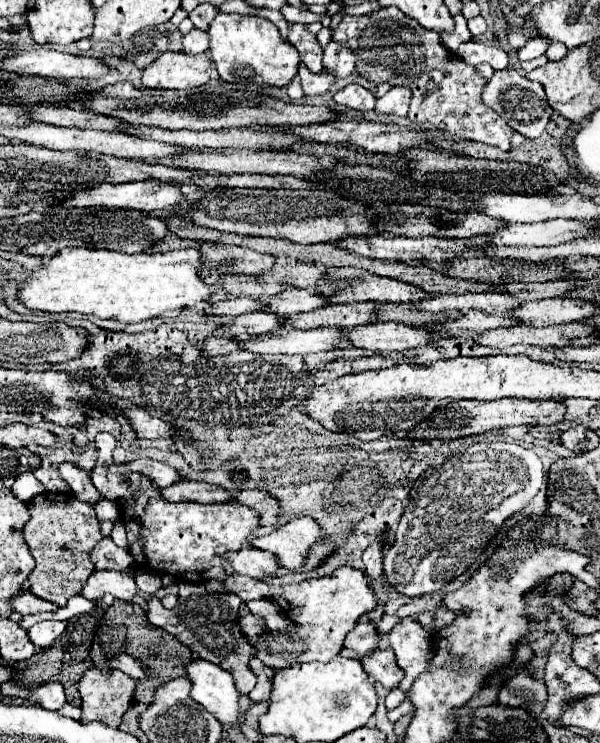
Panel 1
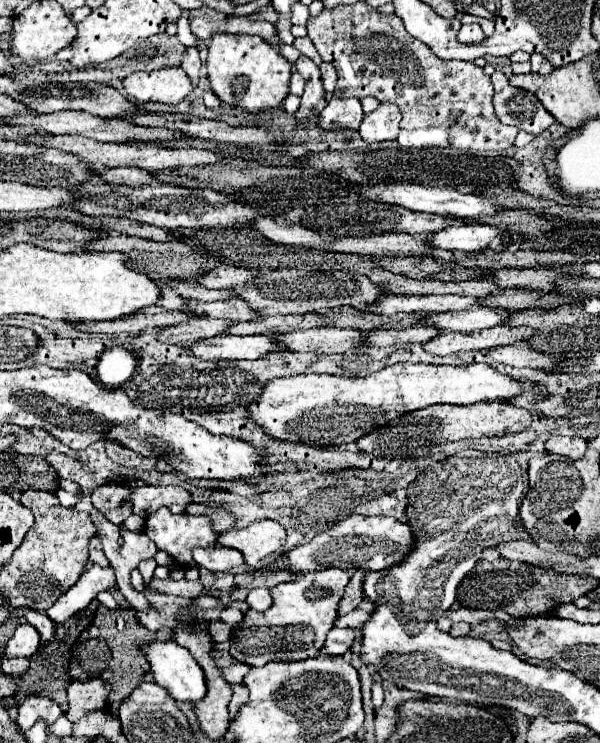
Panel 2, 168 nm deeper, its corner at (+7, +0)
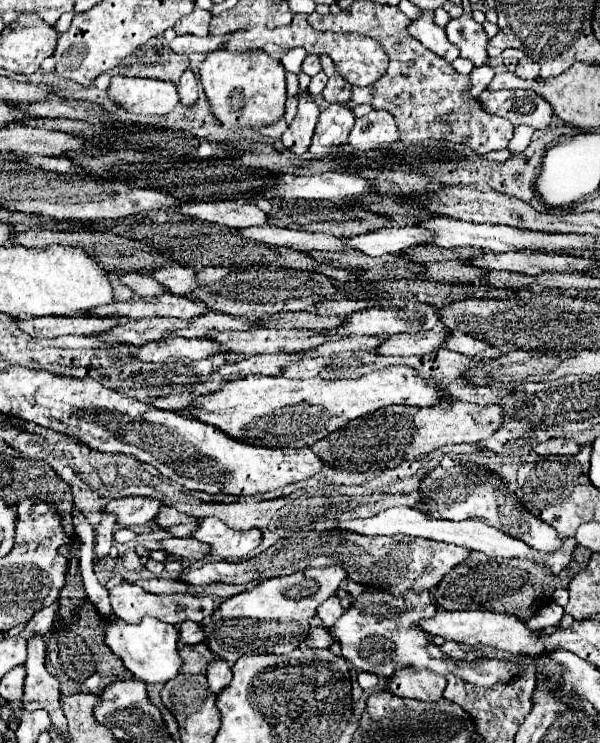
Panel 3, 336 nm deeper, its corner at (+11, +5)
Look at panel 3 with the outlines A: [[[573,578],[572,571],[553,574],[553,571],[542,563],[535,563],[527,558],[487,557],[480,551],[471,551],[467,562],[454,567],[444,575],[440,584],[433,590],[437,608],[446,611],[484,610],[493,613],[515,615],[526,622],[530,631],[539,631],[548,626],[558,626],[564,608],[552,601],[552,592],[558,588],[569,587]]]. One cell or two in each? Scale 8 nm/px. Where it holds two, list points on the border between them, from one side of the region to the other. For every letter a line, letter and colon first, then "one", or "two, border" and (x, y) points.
A: two, border (552, 602), (540, 608), (525, 621)

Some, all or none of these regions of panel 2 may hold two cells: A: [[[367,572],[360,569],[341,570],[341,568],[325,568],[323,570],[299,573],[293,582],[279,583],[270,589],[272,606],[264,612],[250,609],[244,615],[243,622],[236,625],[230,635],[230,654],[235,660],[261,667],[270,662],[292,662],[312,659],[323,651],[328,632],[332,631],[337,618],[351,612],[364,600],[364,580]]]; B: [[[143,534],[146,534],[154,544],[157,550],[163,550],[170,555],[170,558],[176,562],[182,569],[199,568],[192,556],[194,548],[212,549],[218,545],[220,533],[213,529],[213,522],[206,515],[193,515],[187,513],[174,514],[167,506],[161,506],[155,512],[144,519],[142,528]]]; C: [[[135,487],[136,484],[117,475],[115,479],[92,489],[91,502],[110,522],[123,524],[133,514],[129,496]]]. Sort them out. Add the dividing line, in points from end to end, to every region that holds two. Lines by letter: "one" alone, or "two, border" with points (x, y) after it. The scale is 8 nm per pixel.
A: two, border (350, 572), (349, 580), (339, 601), (339, 616)
B: one
C: one

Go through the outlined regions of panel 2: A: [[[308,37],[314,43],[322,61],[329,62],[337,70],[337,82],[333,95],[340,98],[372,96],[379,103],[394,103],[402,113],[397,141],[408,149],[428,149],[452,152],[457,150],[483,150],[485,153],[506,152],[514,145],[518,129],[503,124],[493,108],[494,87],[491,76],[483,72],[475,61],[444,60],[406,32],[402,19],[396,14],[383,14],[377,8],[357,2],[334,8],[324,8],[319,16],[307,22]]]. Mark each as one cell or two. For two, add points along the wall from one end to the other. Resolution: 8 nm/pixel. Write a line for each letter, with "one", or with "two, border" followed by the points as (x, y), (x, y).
A: one

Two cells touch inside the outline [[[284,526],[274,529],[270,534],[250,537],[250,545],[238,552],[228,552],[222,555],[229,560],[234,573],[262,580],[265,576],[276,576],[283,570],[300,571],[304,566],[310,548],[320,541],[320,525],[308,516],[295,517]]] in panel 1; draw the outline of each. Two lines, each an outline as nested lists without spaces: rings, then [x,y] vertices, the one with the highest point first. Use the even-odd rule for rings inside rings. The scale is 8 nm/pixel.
[[[308,516],[295,517],[270,534],[250,537],[250,547],[271,552],[283,570],[300,571],[310,548],[320,541],[320,525]]]
[[[250,546],[243,547],[238,552],[228,552],[222,557],[229,560],[234,573],[257,580],[262,580],[265,576],[276,576],[282,569],[271,552]]]

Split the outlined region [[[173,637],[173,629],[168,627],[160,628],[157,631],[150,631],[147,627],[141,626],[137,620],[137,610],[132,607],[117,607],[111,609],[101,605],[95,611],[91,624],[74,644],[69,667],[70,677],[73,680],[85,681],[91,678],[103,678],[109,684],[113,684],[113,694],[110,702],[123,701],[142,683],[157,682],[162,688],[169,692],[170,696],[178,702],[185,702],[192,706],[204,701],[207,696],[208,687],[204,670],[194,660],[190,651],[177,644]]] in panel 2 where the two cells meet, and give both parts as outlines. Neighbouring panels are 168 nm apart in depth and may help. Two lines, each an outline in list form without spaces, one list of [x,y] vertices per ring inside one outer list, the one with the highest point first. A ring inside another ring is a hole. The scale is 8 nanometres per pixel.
[[[101,605],[95,611],[91,624],[88,625],[86,631],[80,635],[80,638],[74,644],[69,667],[70,677],[73,680],[81,681],[91,678],[103,678],[109,684],[113,684],[113,694],[110,697],[110,702],[126,700],[140,684],[153,681],[150,662],[148,662],[146,653],[142,648],[153,641],[167,641],[172,637],[173,629],[171,628],[163,627],[157,631],[150,631],[147,627],[141,626],[137,620],[137,610],[134,610],[132,607],[122,608],[119,606],[116,609],[111,609]]]
[[[172,638],[167,641],[153,641],[144,646],[142,650],[146,653],[148,662],[150,662],[153,682],[160,684],[174,700],[185,702],[192,706],[204,701],[204,697],[208,693],[205,672],[198,662],[194,660],[190,651],[181,647]]]

